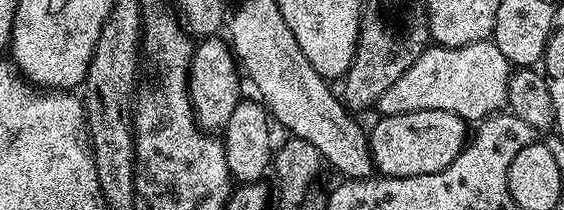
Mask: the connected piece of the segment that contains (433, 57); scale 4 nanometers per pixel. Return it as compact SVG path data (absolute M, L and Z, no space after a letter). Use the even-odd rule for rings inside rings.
M490 39L456 48L428 46L421 58L381 94L377 112L384 117L417 110L445 110L468 122L482 122L507 108L512 71L513 65Z

